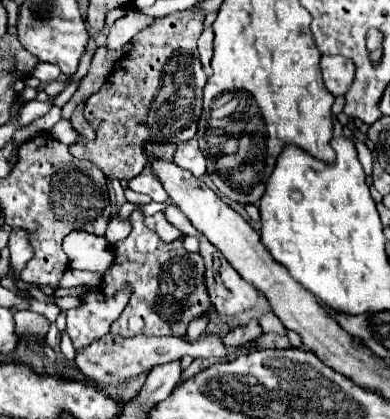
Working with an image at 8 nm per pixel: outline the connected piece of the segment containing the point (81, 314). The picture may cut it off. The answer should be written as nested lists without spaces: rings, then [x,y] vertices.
[[[94,291],[84,297],[84,305],[80,309],[70,309],[66,313],[66,331],[74,343],[74,349],[82,351],[82,347],[88,347],[94,339],[108,335],[110,323],[120,316],[126,301],[126,291],[110,299],[104,299],[102,291]]]

